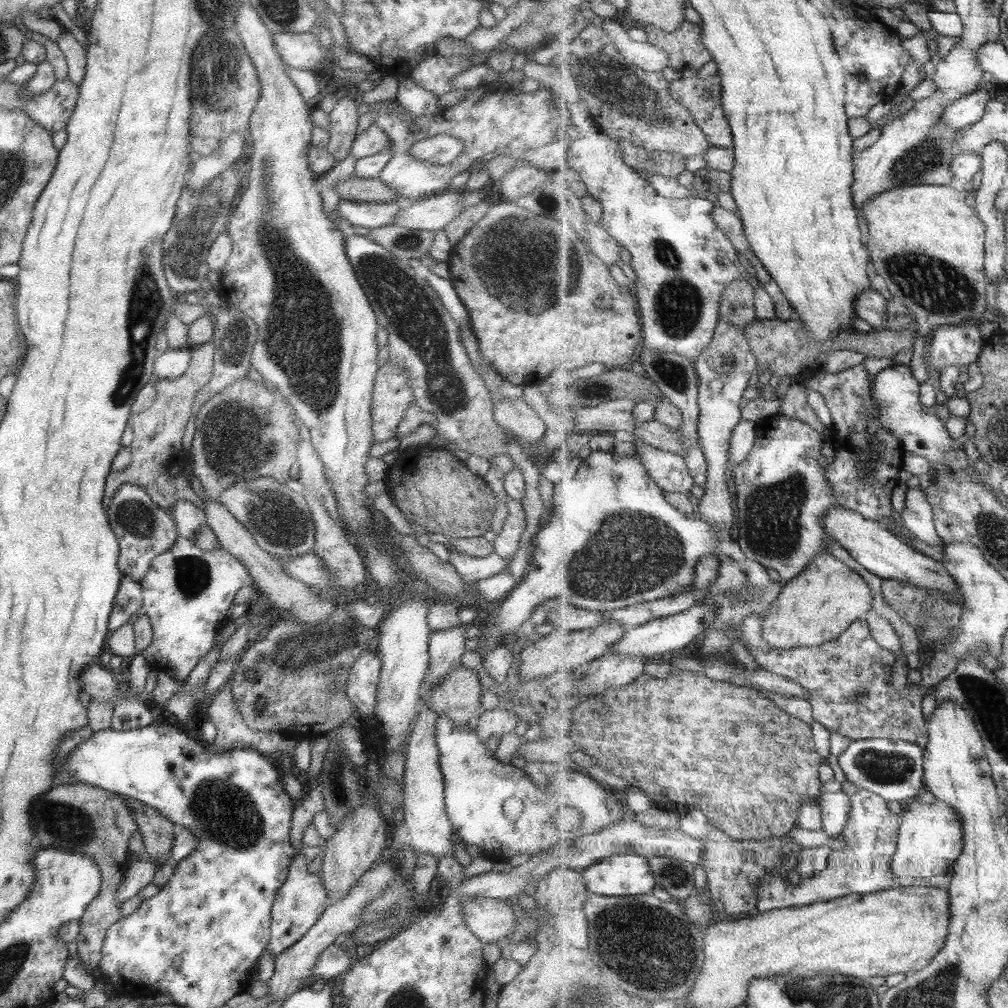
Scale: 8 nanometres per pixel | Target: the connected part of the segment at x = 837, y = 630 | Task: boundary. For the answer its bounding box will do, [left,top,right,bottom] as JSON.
[762,551,873,649]

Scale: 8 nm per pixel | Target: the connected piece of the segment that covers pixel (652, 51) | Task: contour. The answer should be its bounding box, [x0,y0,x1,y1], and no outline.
[601,19,669,72]

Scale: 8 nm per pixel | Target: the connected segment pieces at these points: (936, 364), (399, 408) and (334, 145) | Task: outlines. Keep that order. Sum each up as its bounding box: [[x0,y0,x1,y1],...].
[[929,321,985,370],[370,361,414,442],[325,95,357,162]]

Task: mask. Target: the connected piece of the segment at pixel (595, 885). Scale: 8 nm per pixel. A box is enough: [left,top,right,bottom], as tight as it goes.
[583,854,657,896]

